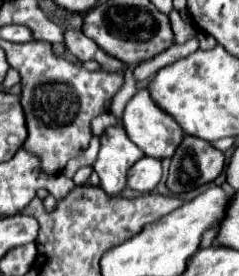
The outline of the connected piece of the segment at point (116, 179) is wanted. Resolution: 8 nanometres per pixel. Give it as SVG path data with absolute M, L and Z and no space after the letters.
M108 127L100 137L100 155L94 171L100 177L100 187L108 197L118 197L126 189L128 169L144 157L142 151L128 139L122 127Z

